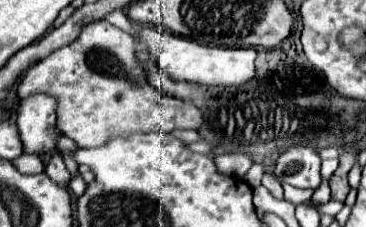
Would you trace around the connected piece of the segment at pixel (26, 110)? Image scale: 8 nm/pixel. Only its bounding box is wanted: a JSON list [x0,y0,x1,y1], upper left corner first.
[16,94,56,154]

